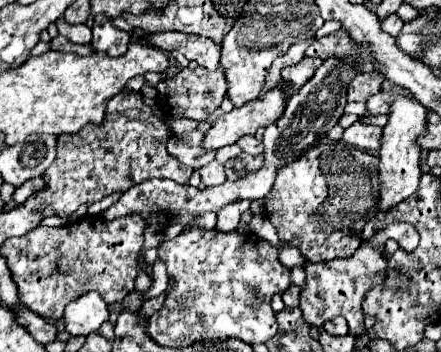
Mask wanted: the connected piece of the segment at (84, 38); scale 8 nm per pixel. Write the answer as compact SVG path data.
M59 17L55 21L57 25L57 31L59 35L67 37L71 43L81 43L81 45L87 45L91 41L91 29L89 27L75 27L75 25L69 25L63 17Z

